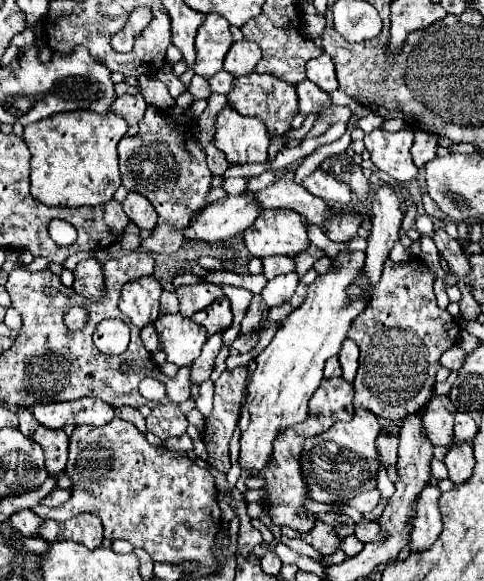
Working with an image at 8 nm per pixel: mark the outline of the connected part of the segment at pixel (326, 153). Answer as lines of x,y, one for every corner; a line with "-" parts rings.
348,127
346,133
344,133
338,141
320,146
316,151
307,156
295,172
296,183
302,184
303,180
315,171
326,158
346,151
346,147
352,143
352,141
350,141
350,133
352,133
352,131
350,131
350,127

